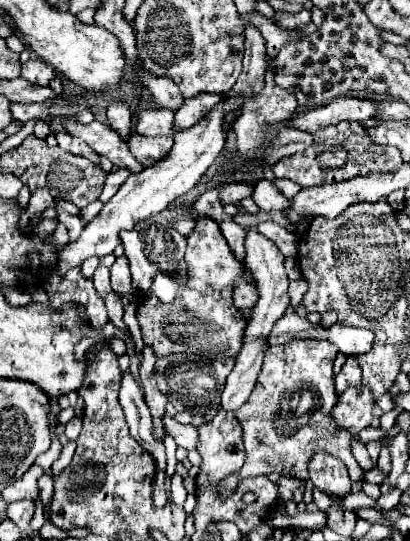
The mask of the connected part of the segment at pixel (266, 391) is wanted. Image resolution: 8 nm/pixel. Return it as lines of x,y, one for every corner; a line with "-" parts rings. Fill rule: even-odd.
291,341
265,351
263,367
257,377
255,389
241,409
237,409
237,421
243,429
243,443
247,451
247,461
243,469
219,483
217,493
227,499
237,483
253,475
279,473
285,477
307,479
307,463
313,457
315,447
327,449
331,455
339,457
351,475
351,481
363,481
363,469
353,457
351,435
333,425
329,413
337,403
335,381
333,381
333,361
337,355
333,343
315,341
-
305,393
305,399
303,399

